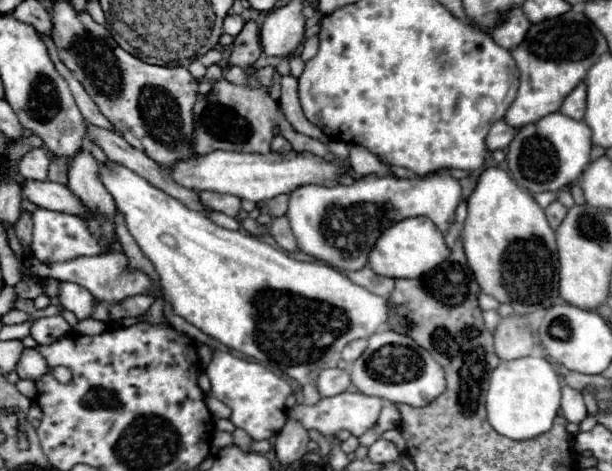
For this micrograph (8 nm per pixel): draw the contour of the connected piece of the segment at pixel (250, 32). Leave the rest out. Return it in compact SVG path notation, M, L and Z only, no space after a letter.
M249 20L245 24L245 28L241 30L241 34L235 36L233 42L233 52L229 56L229 62L235 66L245 68L245 72L253 72L253 62L259 58L261 54L261 46L259 46L259 28L255 26L253 20Z

